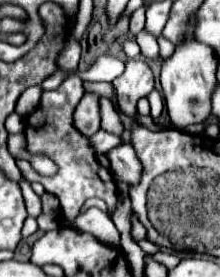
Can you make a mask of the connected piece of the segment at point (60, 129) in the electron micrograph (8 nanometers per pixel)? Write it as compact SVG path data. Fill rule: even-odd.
M74 33L68 35L66 39L66 47L62 47L62 55L58 55L58 69L66 71L68 77L60 83L58 89L54 91L44 91L38 109L28 117L26 121L26 141L28 141L28 151L30 153L42 153L48 155L52 161L56 161L58 169L56 175L46 177L40 175L38 171L34 171L34 167L28 161L18 161L18 167L22 171L22 175L32 183L32 181L40 181L48 193L54 193L60 199L60 207L62 207L62 217L66 219L74 219L78 215L78 209L84 205L86 199L90 197L100 197L108 203L110 213L116 207L116 199L118 199L118 191L116 191L116 183L110 175L108 169L104 169L98 161L96 161L96 153L92 151L92 147L88 145L88 137L80 135L74 127L72 127L72 113L78 105L78 101L84 95L82 89L82 79L78 77L76 69L78 69L78 59L80 59L80 41L74 37Z

